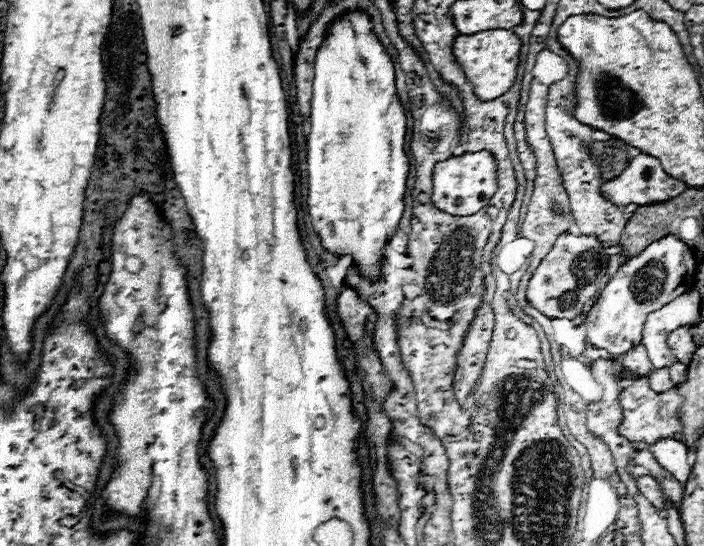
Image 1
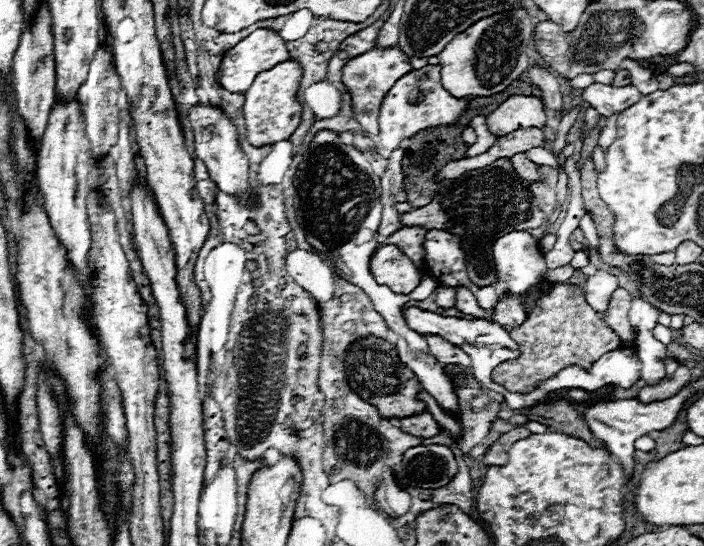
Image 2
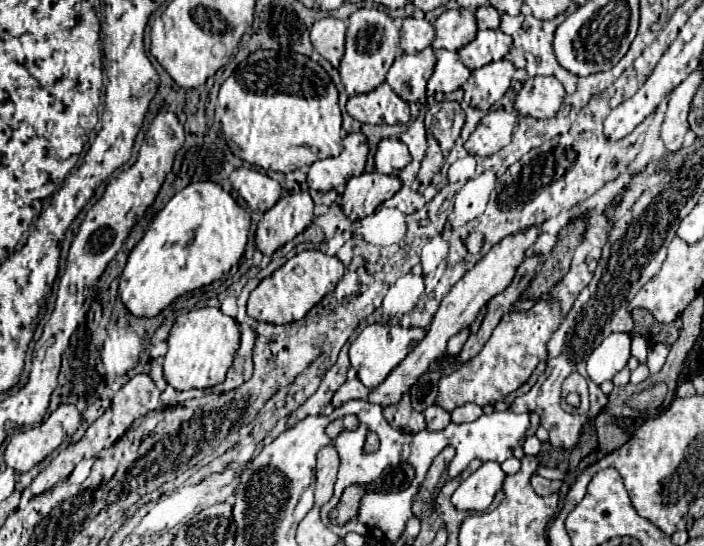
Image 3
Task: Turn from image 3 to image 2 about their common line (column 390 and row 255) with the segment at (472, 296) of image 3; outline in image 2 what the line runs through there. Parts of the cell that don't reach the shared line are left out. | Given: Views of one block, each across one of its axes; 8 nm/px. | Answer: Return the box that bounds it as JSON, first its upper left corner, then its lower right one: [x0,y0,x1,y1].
[370,246,422,294]

